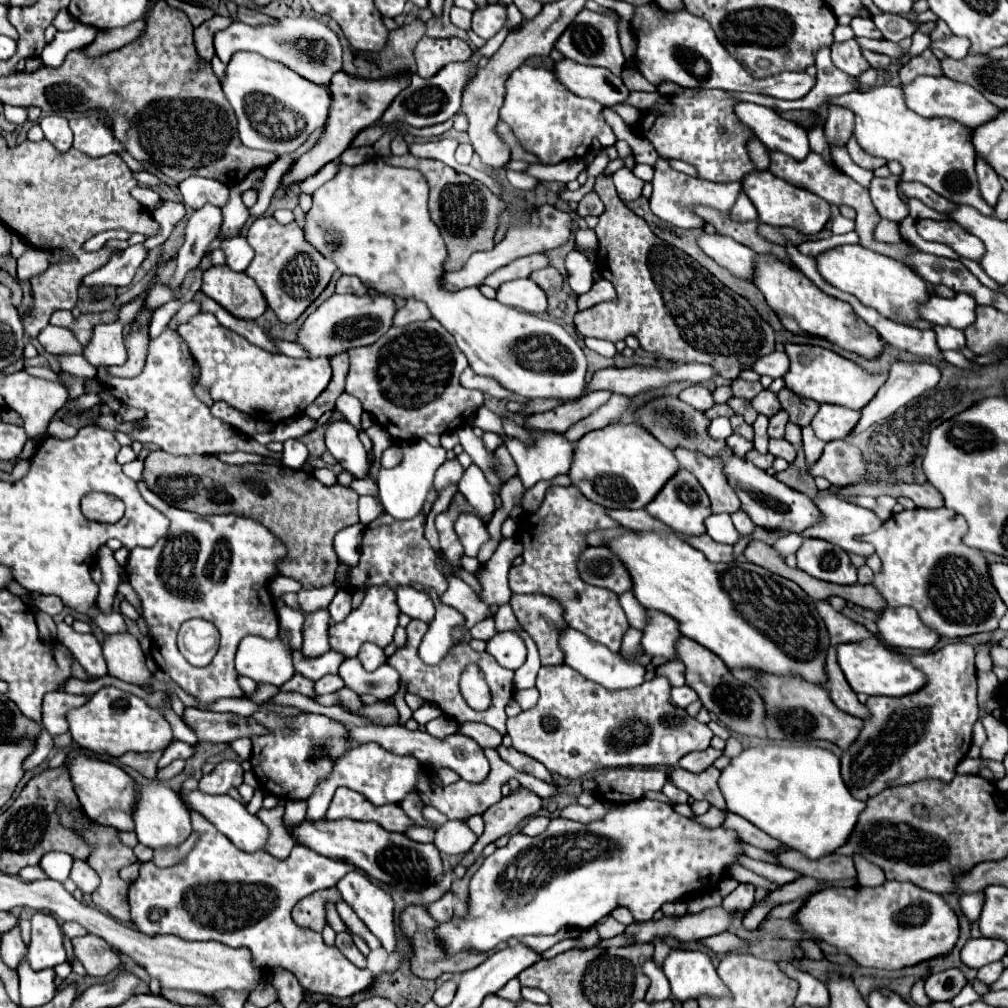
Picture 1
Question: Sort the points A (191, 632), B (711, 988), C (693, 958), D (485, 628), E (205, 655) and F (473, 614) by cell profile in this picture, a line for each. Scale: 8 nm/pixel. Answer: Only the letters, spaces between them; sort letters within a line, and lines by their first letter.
A E
B C
D
F

